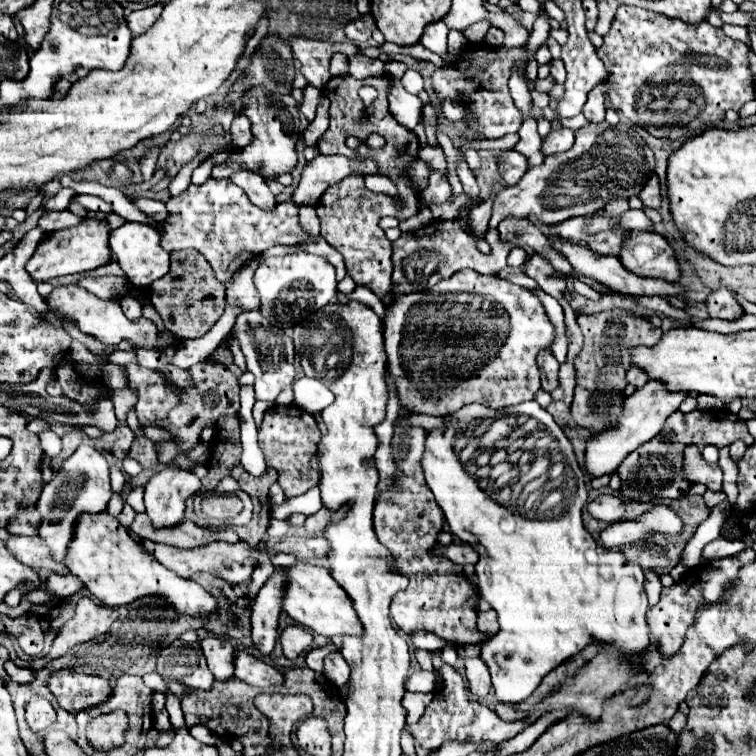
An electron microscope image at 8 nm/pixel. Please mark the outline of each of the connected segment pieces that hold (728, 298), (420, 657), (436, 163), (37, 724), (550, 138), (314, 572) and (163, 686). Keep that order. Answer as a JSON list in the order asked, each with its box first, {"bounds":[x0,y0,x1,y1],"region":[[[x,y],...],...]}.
[{"bounds":[706,288,742,320],"region":[[[718,288],[708,296],[706,310],[710,318],[720,318],[720,320],[736,320],[742,316],[742,306],[726,288]]]},{"bounds":[415,650,441,671],"region":[[[417,650],[415,658],[423,670],[433,671],[434,668],[432,665],[432,657],[434,655],[440,655],[440,654],[441,654],[441,650],[436,650],[432,652],[424,651],[424,650]]]},{"bounds":[420,146,446,174],"region":[[[442,146],[428,148],[426,152],[424,152],[424,150],[420,150],[420,158],[422,158],[422,160],[426,160],[426,162],[430,162],[430,166],[432,166],[432,168],[436,168],[438,172],[446,174],[446,158],[444,158],[444,150],[442,150]]]},{"bounds":[25,695,57,730],"region":[[[33,695],[25,707],[25,719],[28,724],[32,724],[32,730],[44,730],[46,726],[54,724],[57,714],[46,698]]]},{"bounds":[542,126,574,154],"region":[[[560,126],[560,128],[552,128],[552,132],[544,138],[542,144],[542,152],[548,154],[556,154],[556,152],[566,152],[572,144],[574,144],[574,130]]]},{"bounds":[282,562,364,636],"region":[[[294,562],[288,568],[288,590],[284,596],[282,610],[296,620],[300,626],[320,634],[320,636],[362,636],[364,626],[354,610],[354,602],[332,578],[324,562]]]},{"bounds":[144,672,170,694],"region":[[[150,672],[150,674],[146,674],[144,676],[144,682],[154,690],[154,692],[162,692],[162,694],[166,694],[170,692],[170,688],[168,688],[168,682],[160,676],[160,674],[156,674],[156,672]]]}]

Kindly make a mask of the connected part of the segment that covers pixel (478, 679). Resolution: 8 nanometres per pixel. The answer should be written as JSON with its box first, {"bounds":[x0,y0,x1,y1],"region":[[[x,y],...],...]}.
{"bounds":[466,658,490,700],"region":[[[468,658],[466,660],[466,680],[470,686],[470,692],[482,700],[490,690],[488,690],[488,682],[490,682],[490,670],[488,666],[482,662],[482,658]]]}

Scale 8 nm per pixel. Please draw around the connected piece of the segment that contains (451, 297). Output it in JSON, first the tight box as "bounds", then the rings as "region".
{"bounds":[384,272,554,417],"region":[[[456,272],[452,278],[448,278],[446,282],[440,282],[430,290],[424,292],[416,292],[416,294],[404,294],[404,298],[394,298],[390,306],[386,306],[386,326],[384,326],[384,338],[386,338],[386,354],[388,354],[388,374],[390,380],[396,384],[396,394],[398,394],[398,404],[400,410],[406,414],[427,414],[430,416],[445,417],[453,414],[463,406],[468,406],[472,402],[484,404],[492,410],[502,410],[506,406],[514,406],[526,400],[534,400],[534,394],[540,390],[540,372],[538,372],[538,364],[536,358],[542,350],[550,350],[552,342],[554,342],[554,324],[550,322],[550,318],[544,312],[542,302],[538,300],[538,296],[524,286],[516,286],[512,282],[506,280],[498,280],[496,278],[488,278],[488,282],[484,278],[480,278],[478,274],[470,274],[470,272]]]}

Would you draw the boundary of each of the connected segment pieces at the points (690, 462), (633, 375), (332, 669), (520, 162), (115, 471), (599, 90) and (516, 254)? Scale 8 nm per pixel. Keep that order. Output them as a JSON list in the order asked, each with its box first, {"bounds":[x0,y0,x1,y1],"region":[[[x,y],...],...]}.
[{"bounds":[682,446,722,490],"region":[[[686,446],[682,476],[692,484],[704,484],[708,490],[722,490],[722,468],[708,464],[696,446]]]},{"bounds":[626,366,650,388],"region":[[[632,366],[632,368],[628,370],[626,378],[628,378],[628,382],[630,382],[632,386],[636,386],[636,388],[642,388],[642,386],[650,380],[650,378],[648,378],[648,374],[646,374],[644,370],[640,370],[638,366]]]},{"bounds":[324,654,350,686],"region":[[[330,654],[326,656],[324,660],[324,676],[334,684],[334,686],[342,686],[348,682],[350,678],[350,670],[348,670],[348,664],[344,662],[342,654]]]},{"bounds":[500,150,528,186],"region":[[[510,150],[502,162],[500,162],[500,172],[502,172],[502,180],[506,186],[516,186],[520,182],[520,178],[526,174],[528,170],[528,158],[516,150]]]},{"bounds":[110,464,124,492],"region":[[[110,464],[110,480],[113,492],[121,492],[124,488],[124,474],[116,464]]]},{"bounds":[584,84,608,122],"region":[[[600,84],[600,86],[594,86],[588,94],[588,102],[584,104],[584,116],[590,120],[590,122],[602,122],[604,120],[604,100],[606,100],[606,90],[608,90],[608,84]]]},{"bounds":[508,248,526,268],"region":[[[512,248],[510,254],[508,254],[508,266],[510,268],[520,268],[526,260],[526,250],[520,250],[520,248]]]}]

